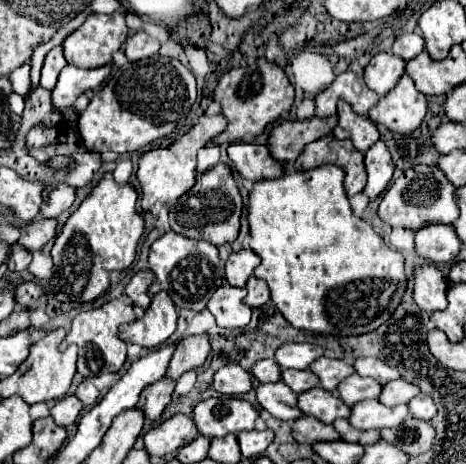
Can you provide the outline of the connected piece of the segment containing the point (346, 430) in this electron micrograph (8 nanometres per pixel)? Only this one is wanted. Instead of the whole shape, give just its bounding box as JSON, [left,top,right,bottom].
[334,419,380,443]

